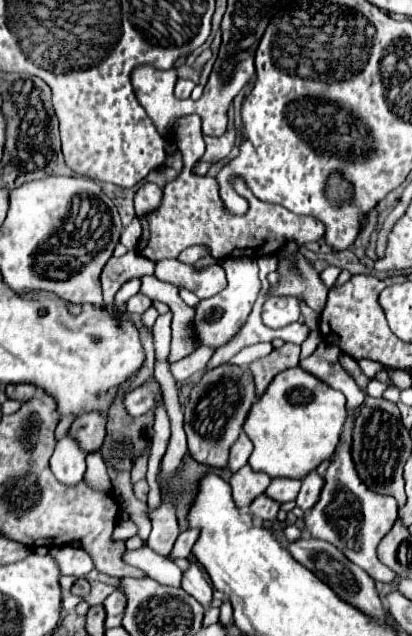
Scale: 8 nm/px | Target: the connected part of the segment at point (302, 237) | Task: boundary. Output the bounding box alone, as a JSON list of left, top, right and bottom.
[137,167,325,263]

